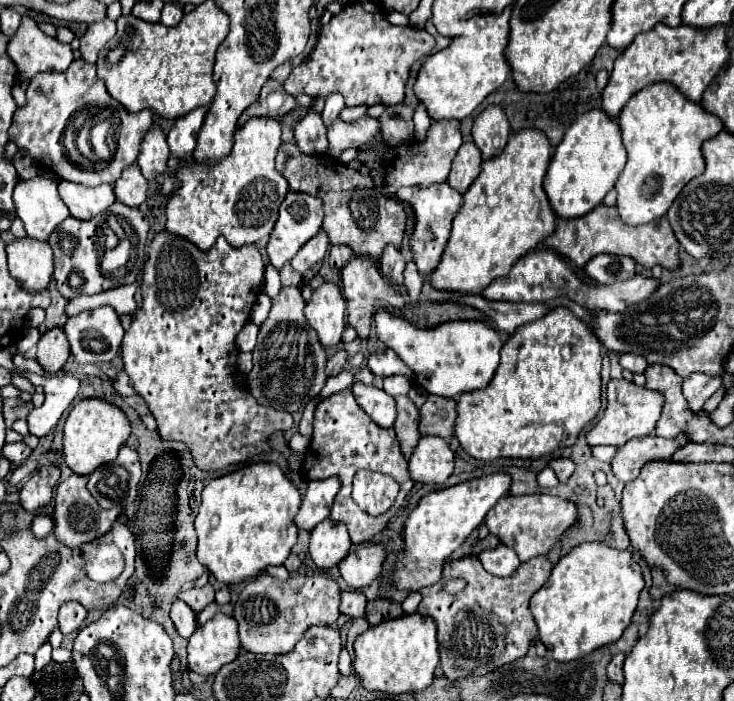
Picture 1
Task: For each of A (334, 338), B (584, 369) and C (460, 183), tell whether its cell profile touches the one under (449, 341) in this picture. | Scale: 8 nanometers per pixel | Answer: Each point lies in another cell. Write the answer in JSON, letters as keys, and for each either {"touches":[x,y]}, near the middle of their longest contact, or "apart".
{"A":"apart","B":{"touches":[489,381]},"C":"apart"}

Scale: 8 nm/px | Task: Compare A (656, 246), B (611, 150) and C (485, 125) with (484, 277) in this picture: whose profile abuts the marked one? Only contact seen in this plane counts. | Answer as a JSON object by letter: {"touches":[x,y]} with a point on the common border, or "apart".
{"A":{"touches":[551,233]},"B":{"touches":[543,186]},"C":{"touches":[500,150]}}

